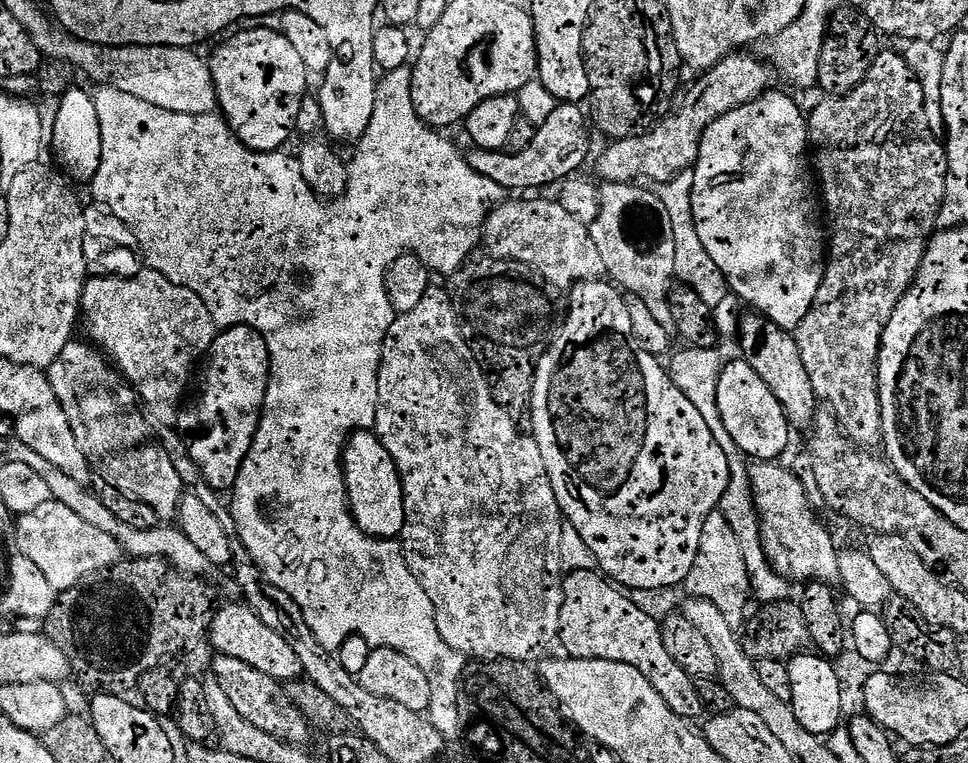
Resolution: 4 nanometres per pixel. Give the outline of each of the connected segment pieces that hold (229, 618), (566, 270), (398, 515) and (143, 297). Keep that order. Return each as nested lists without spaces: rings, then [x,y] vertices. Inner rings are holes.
[[[243,602],[228,604],[225,608],[224,605],[217,607],[210,625],[210,644],[211,640],[219,655],[238,658],[238,662],[254,666],[254,670],[262,670],[262,674],[275,680],[296,682],[305,675],[305,661],[298,654],[294,654],[290,642],[270,630],[270,626],[266,626],[266,622],[262,622],[262,618],[258,618],[258,614],[254,614]]]
[[[522,198],[520,202],[511,202],[511,200],[505,201],[499,207],[494,208],[491,214],[487,218],[487,222],[484,224],[484,227],[481,229],[483,234],[486,236],[486,240],[488,240],[488,248],[492,250],[492,254],[496,254],[496,256],[506,256],[506,258],[518,258],[518,260],[526,260],[526,262],[532,262],[532,264],[536,264],[538,268],[542,268],[542,272],[552,280],[552,282],[556,282],[556,284],[570,284],[570,282],[574,282],[574,280],[578,280],[578,278],[585,278],[587,281],[594,281],[601,279],[605,274],[605,266],[603,265],[603,261],[600,253],[598,253],[598,248],[594,245],[592,240],[591,231],[584,225],[583,222],[574,218],[572,214],[568,214],[564,208],[557,204],[557,201],[551,200],[524,200],[528,198]]]
[[[361,430],[352,433],[348,437],[348,443],[344,446],[342,457],[344,466],[344,485],[348,491],[348,506],[352,510],[352,516],[357,526],[368,536],[377,536],[380,540],[395,540],[404,529],[404,495],[402,494],[402,482],[398,470],[394,466],[394,458],[382,446],[382,442],[376,437],[375,431]]]
[[[141,270],[137,276],[92,276],[85,279],[84,293],[78,296],[82,305],[83,319],[88,319],[88,328],[95,347],[115,367],[121,376],[132,386],[137,399],[145,408],[147,415],[157,424],[174,426],[182,411],[180,399],[188,388],[188,379],[192,376],[192,367],[196,359],[207,357],[212,341],[218,335],[216,323],[206,310],[206,302],[198,298],[189,288],[170,282],[162,274],[151,270]]]

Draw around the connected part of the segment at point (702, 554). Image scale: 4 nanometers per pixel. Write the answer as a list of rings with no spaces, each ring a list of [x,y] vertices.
[[[713,514],[706,518],[702,526],[702,538],[698,542],[698,558],[694,558],[686,588],[692,591],[690,593],[695,599],[705,600],[716,606],[733,630],[739,629],[739,624],[744,620],[744,611],[750,603],[751,584],[738,538],[725,516]]]

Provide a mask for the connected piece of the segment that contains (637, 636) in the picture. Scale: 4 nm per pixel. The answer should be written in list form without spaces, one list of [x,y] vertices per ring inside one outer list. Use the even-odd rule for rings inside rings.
[[[595,569],[567,573],[562,586],[557,639],[569,659],[616,661],[634,666],[681,719],[691,720],[701,712],[697,683],[668,655],[659,621],[639,610],[629,595]]]

